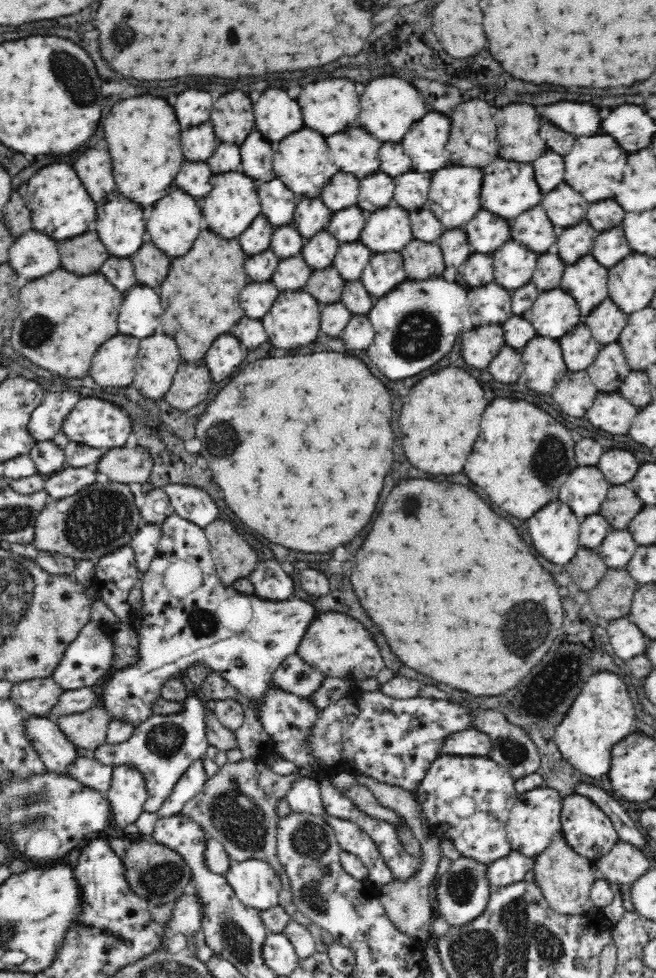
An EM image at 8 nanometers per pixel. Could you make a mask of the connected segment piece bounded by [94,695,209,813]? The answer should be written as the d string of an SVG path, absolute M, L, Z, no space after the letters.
M196 695L189 696L180 703L182 708L178 712L152 715L148 720L135 726L128 740L118 744L104 743L94 752L94 759L101 764L112 768L133 765L140 770L144 775L148 792L148 799L144 804L146 812L158 812L188 767L196 760L207 758L209 744L206 740L206 725L204 725L204 703L201 697Z

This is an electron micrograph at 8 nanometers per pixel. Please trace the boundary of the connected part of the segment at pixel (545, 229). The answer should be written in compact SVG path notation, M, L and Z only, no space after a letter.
M534 206L532 210L510 220L510 228L512 238L526 244L534 252L548 252L548 248L556 242L554 226L542 206Z

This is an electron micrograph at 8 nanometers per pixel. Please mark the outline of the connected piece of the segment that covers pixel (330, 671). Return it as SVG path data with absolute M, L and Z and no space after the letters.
M340 612L320 614L308 628L308 634L304 636L297 654L326 677L344 678L353 683L357 680L376 679L384 668L384 660L372 634L364 628L364 624Z

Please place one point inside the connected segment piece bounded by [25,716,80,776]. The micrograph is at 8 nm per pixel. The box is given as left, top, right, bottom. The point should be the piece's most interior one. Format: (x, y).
(57, 752)

